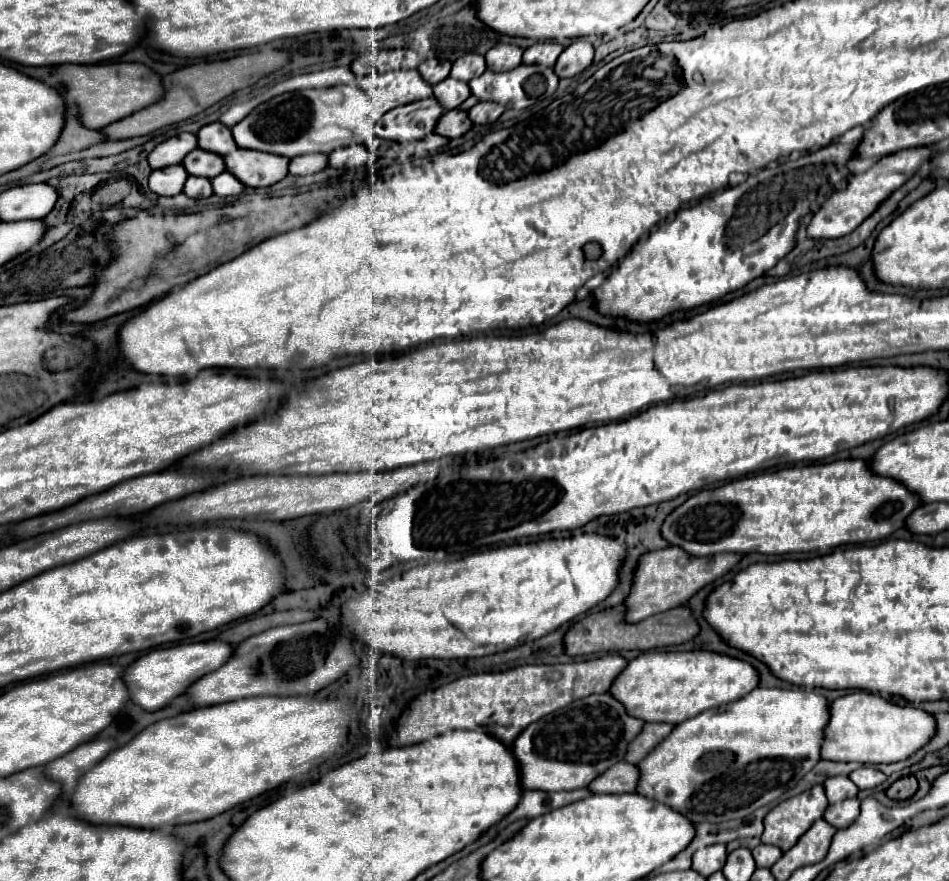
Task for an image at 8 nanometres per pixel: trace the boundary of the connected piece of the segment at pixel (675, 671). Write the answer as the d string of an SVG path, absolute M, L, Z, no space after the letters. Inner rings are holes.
M644 651L636 659L628 663L628 667L616 677L616 681L610 687L610 693L620 699L626 705L626 711L634 717L640 717L644 721L658 721L658 723L682 723L706 709L726 705L732 701L742 699L746 693L754 691L760 683L758 671L742 659L714 653L714 651Z

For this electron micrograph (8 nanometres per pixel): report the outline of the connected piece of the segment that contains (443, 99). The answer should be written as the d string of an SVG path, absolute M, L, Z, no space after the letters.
M448 77L442 83L434 85L434 97L440 101L442 107L456 109L470 97L470 87L464 81L456 81Z

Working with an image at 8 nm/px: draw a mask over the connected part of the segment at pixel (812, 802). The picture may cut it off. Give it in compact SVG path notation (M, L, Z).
M814 785L802 795L782 801L764 817L762 843L788 851L810 829L810 825L824 815L826 807L828 799L822 785Z

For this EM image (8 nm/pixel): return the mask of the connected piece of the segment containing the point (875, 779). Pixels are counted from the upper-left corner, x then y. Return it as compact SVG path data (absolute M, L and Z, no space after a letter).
M860 767L850 773L850 779L860 787L860 789L874 789L880 783L886 781L886 775L874 767Z

